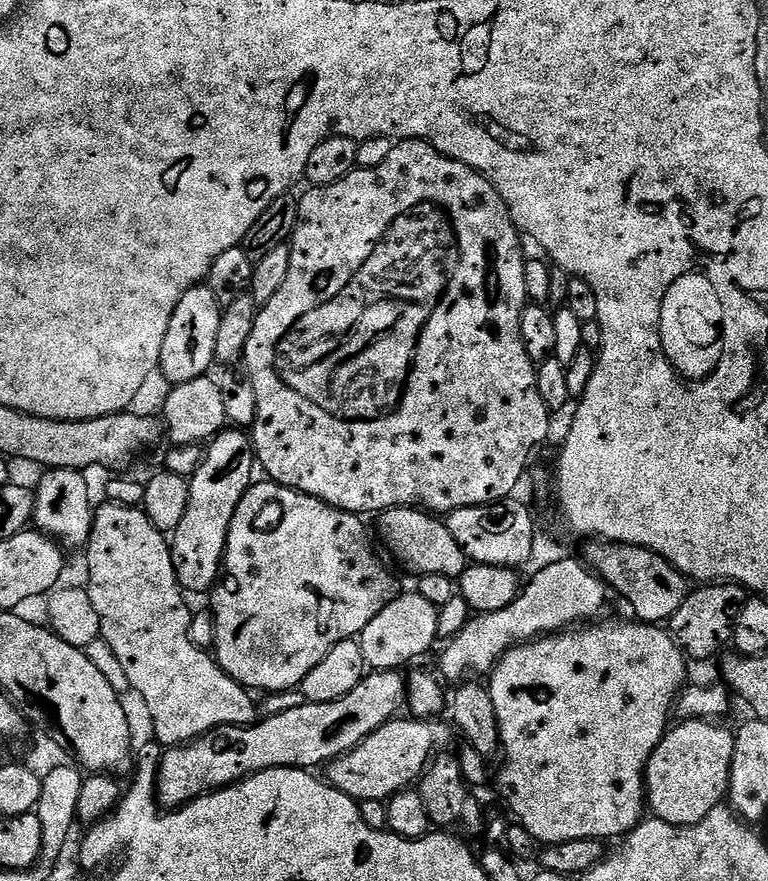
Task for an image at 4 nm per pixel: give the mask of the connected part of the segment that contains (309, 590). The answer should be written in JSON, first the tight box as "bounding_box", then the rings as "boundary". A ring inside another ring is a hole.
{"bounding_box":[210,483,402,694],"boundary":[[[253,483],[246,494],[242,494],[238,510],[234,510],[223,558],[226,575],[211,593],[210,611],[216,619],[214,659],[220,669],[243,688],[269,694],[299,689],[306,674],[310,674],[338,642],[359,637],[360,632],[401,595],[402,587],[395,574],[380,561],[360,521],[363,519],[357,513],[343,512],[293,488],[263,483]],[[268,505],[280,505],[284,517],[276,529],[259,532],[252,523],[258,512]]]}

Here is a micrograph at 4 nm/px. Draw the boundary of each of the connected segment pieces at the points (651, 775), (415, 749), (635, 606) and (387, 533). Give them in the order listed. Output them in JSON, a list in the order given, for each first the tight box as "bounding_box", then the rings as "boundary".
[{"bounding_box":[645,718,736,826],"boundary":[[[684,718],[681,724],[669,727],[658,742],[654,754],[645,772],[646,804],[651,815],[662,822],[670,822],[674,826],[690,826],[702,822],[710,810],[721,807],[728,795],[730,770],[734,758],[736,737],[733,729],[723,728],[723,723],[711,720],[693,720]]]},{"bounding_box":[326,719,453,801],"boundary":[[[439,719],[387,720],[374,734],[370,734],[354,750],[340,756],[326,768],[326,779],[333,788],[342,790],[351,800],[389,801],[397,792],[411,789],[423,776],[439,750],[449,747],[453,729]]]},{"bounding_box":[587,542,689,624],"boundary":[[[592,542],[588,548],[587,563],[593,572],[632,607],[631,615],[642,624],[659,624],[678,614],[678,606],[686,602],[689,581],[666,558],[648,548],[611,542]]]},{"bounding_box":[379,508,468,579],"boundary":[[[389,508],[379,515],[380,534],[383,542],[406,567],[412,568],[416,574],[446,574],[452,579],[459,579],[468,567],[468,559],[454,536],[450,533],[447,523],[416,508]]]}]

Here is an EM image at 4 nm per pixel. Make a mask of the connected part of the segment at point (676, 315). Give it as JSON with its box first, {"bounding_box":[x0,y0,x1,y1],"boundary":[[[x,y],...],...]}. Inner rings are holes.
{"bounding_box":[660,272,726,380],"boundary":[[[689,272],[674,282],[674,286],[670,286],[668,297],[662,302],[662,314],[664,318],[660,325],[660,337],[668,361],[685,380],[706,379],[718,366],[724,353],[726,306],[722,298],[718,298],[718,290],[714,290],[707,276]]]}

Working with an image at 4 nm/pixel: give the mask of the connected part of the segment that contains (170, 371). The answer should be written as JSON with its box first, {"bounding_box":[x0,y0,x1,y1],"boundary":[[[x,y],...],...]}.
{"bounding_box":[159,286,222,385],"boundary":[[[197,286],[182,294],[174,318],[170,318],[170,330],[166,330],[166,342],[162,342],[159,371],[169,380],[169,385],[185,384],[205,375],[216,360],[214,342],[218,339],[218,322],[222,305],[207,286]]]}

